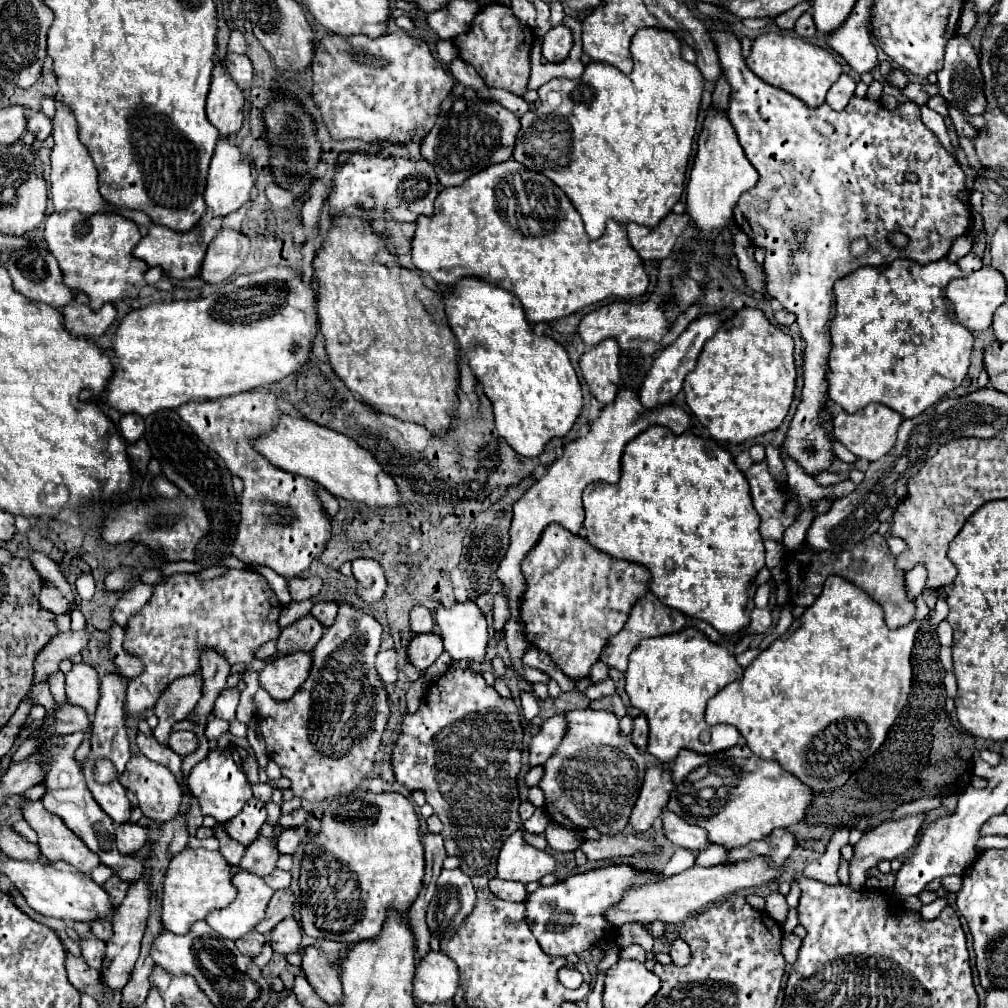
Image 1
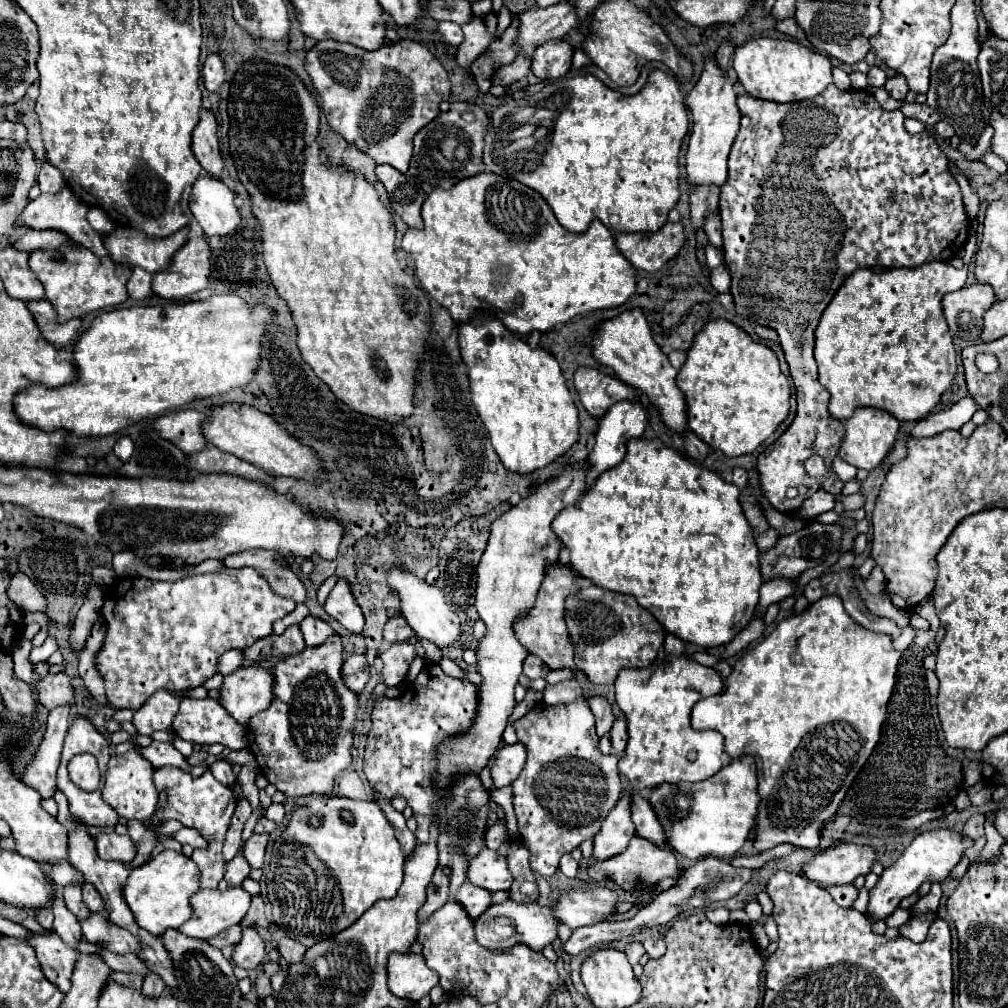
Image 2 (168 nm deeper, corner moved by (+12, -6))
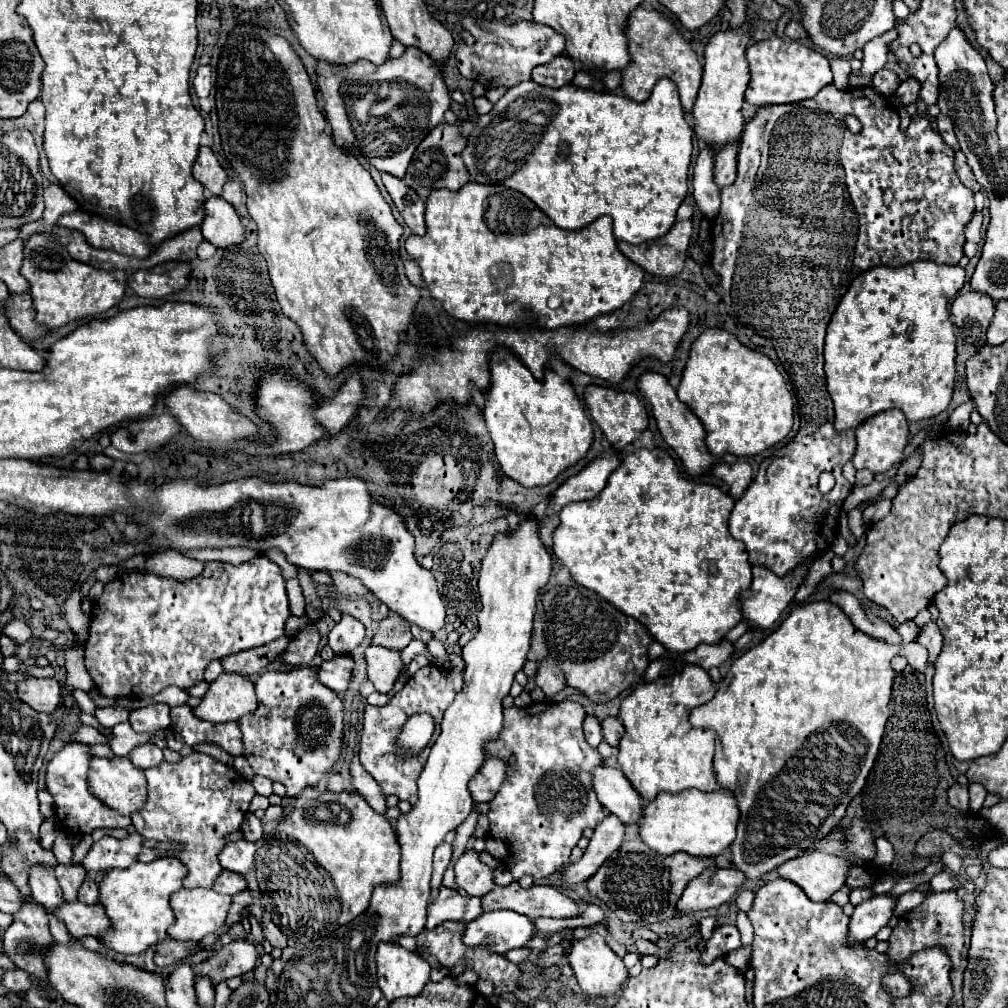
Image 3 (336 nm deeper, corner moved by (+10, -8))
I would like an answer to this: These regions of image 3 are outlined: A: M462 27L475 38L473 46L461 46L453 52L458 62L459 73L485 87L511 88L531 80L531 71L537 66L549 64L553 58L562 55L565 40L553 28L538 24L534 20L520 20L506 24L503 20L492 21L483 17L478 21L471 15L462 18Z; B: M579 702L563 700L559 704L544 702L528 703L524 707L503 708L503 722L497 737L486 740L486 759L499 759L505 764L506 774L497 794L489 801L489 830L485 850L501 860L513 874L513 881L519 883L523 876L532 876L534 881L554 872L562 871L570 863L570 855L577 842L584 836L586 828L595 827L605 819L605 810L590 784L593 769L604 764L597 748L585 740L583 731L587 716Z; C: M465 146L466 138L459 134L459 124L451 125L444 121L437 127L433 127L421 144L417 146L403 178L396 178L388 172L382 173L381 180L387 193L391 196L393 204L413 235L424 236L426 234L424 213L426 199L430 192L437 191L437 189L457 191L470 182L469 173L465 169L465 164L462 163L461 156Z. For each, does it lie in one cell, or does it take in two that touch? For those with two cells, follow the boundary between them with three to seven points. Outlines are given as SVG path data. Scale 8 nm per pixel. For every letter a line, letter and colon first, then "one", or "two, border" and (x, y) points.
A: one
B: one
C: two, border (402, 178), (402, 181), (425, 201)

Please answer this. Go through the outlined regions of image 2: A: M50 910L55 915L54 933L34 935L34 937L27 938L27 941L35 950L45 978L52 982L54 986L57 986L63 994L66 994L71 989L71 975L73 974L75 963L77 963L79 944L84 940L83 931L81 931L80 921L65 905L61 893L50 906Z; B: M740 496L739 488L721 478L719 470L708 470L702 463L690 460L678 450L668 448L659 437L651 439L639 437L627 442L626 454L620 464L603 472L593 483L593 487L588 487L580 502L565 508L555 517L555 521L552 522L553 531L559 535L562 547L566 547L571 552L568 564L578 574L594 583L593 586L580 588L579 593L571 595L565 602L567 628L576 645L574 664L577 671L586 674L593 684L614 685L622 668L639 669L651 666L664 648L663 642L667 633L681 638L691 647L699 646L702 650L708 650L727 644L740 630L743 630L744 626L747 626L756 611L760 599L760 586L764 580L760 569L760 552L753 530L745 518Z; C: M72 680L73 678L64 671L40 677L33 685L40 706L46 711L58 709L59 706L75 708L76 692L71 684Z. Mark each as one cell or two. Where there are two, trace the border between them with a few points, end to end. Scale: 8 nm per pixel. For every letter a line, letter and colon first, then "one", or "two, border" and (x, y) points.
A: two, border (54, 932), (66, 945), (73, 947), (77, 951)
B: two, border (594, 585), (599, 585), (619, 593), (629, 594), (667, 632)
C: one

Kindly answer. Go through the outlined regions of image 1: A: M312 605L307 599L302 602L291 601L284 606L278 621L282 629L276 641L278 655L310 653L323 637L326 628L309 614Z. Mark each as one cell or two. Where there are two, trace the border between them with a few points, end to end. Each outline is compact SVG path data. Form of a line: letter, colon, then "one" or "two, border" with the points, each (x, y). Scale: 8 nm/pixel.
A: two, border (309, 614), (299, 617), (282, 629)

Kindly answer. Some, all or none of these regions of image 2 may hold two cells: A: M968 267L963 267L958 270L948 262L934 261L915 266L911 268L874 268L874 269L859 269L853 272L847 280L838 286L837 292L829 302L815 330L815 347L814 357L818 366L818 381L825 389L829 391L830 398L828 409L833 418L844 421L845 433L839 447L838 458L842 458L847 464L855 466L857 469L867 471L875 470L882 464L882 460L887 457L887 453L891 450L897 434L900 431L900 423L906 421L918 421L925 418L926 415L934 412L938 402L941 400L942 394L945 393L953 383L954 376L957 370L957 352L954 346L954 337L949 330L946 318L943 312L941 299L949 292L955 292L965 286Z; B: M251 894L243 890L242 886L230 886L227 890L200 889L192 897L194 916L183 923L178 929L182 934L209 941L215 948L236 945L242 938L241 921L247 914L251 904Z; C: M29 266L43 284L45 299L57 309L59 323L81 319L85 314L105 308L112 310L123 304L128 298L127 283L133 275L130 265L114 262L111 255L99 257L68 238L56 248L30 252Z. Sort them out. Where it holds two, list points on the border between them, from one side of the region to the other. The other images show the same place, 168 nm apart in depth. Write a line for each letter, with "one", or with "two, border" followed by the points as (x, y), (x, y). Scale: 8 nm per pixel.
A: two, border (845, 421), (857, 407), (871, 406), (888, 411), (899, 423)
B: two, border (239, 925), (236, 924), (224, 929), (216, 936), (207, 940)
C: one

